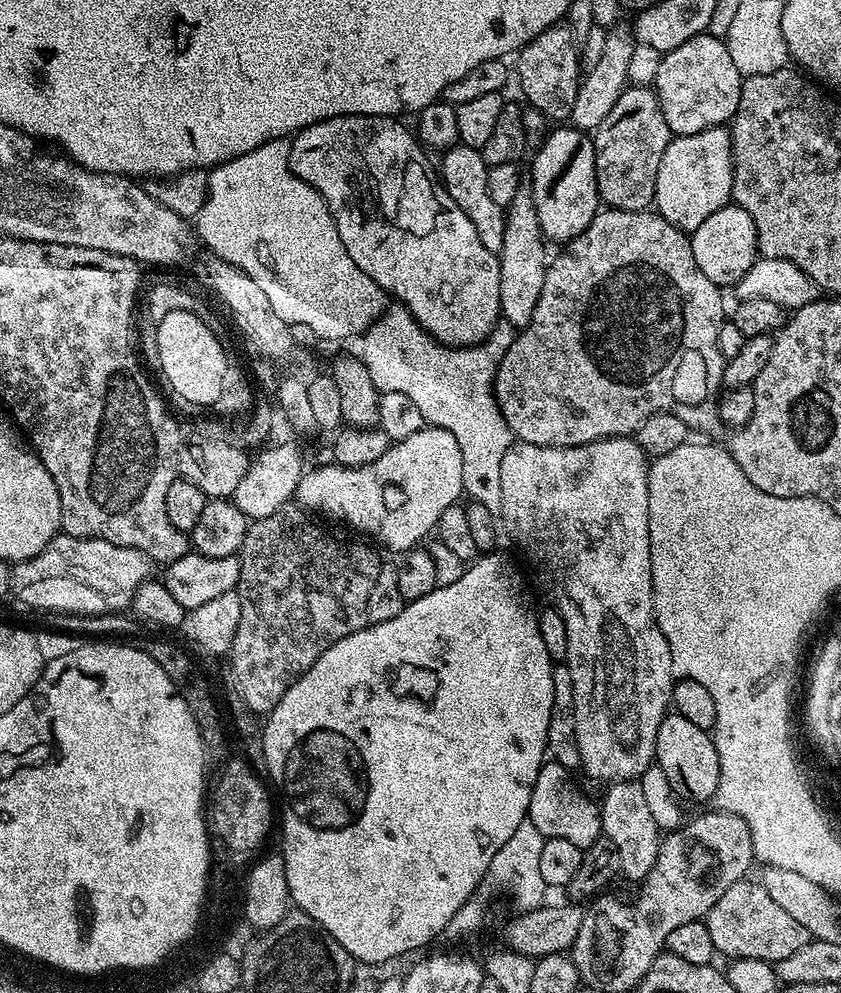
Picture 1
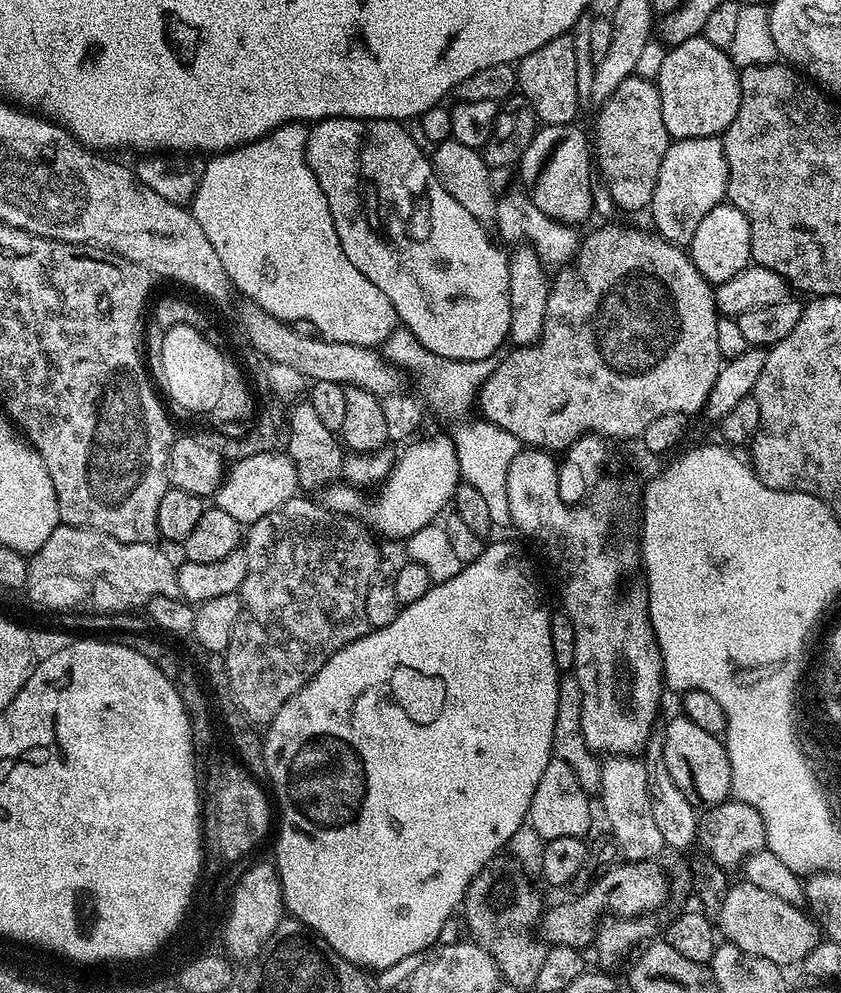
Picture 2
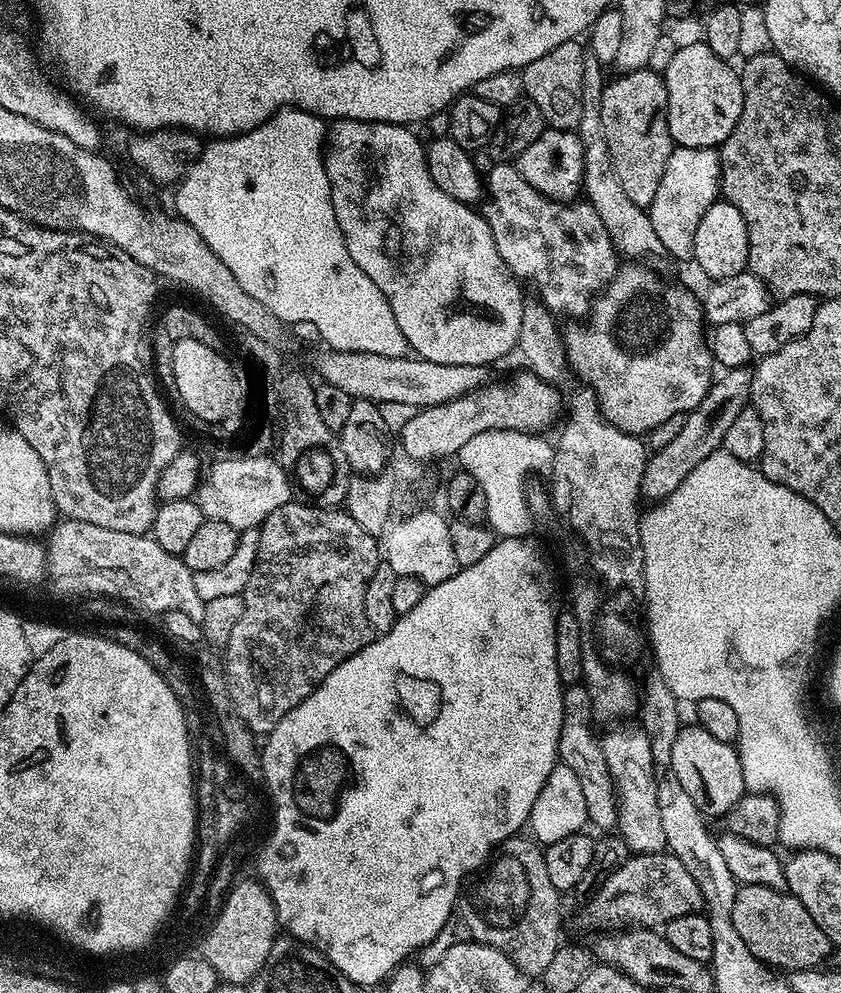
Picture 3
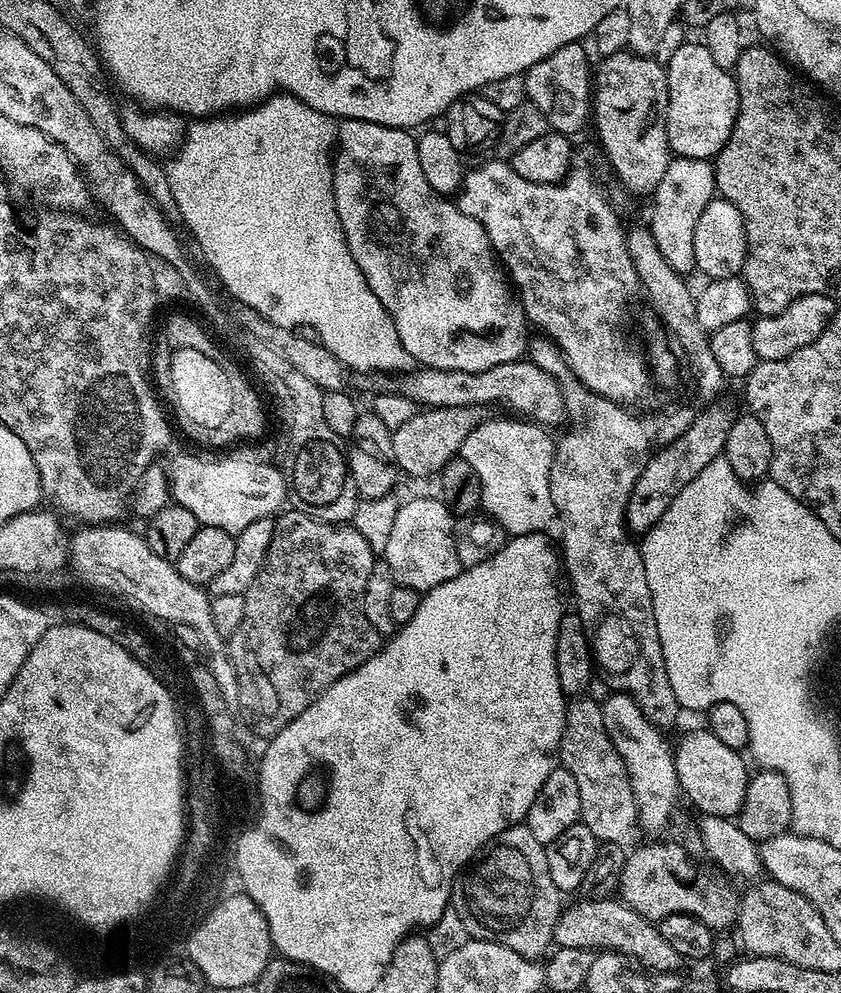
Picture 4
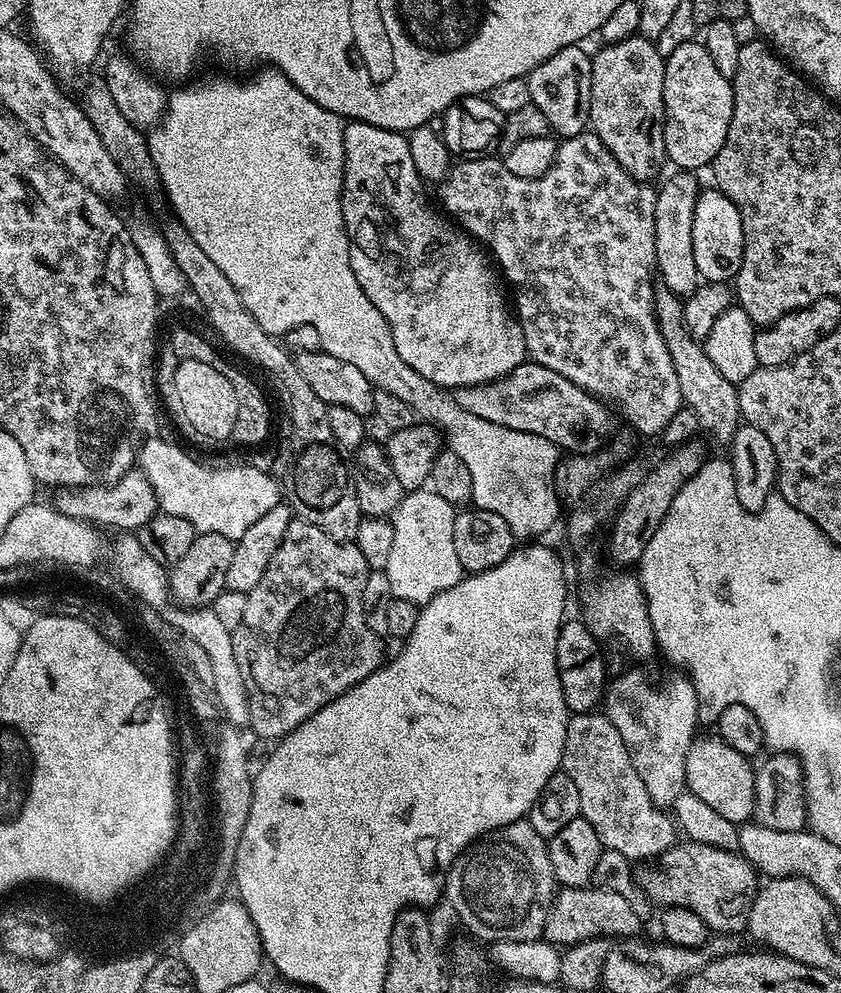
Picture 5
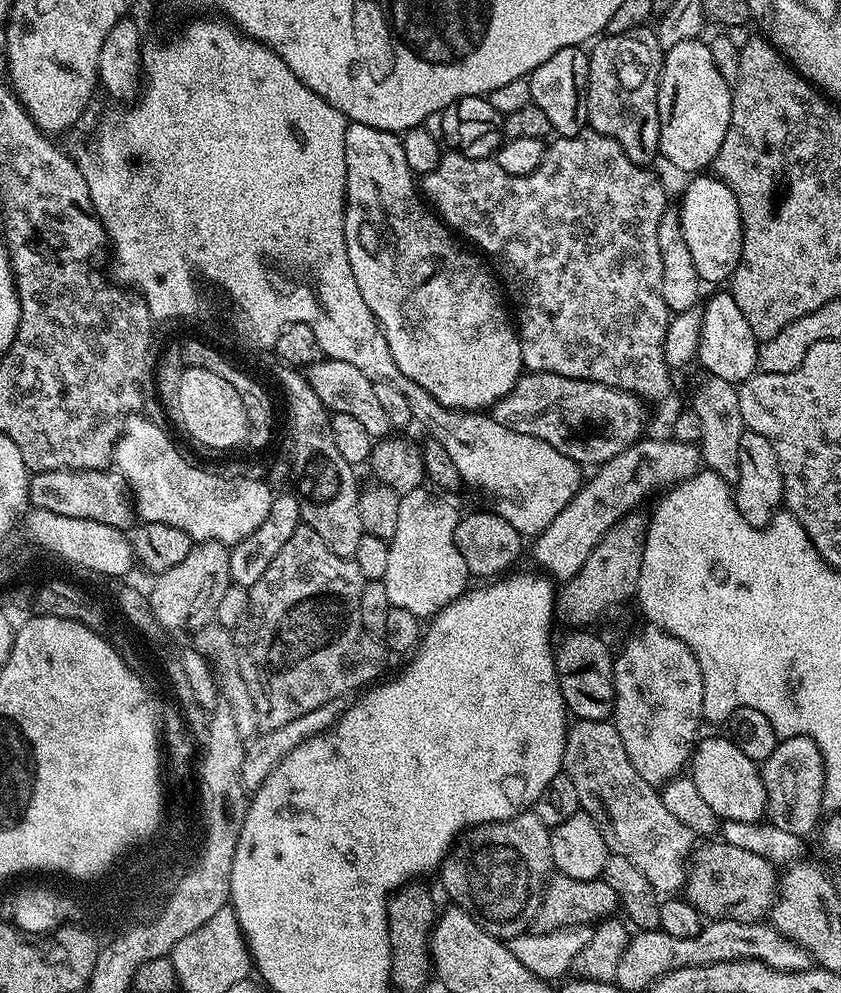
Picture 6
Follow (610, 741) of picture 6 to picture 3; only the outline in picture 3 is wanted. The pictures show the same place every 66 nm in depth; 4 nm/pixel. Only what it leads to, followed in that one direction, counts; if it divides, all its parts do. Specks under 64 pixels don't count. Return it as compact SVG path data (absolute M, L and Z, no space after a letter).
M583 683L570 684L564 689L564 713L562 714L562 734L558 738L559 763L570 766L574 770L575 777L582 786L583 797L586 800L588 819L592 824L596 823L600 830L612 830L617 827L616 813L616 787L612 781L610 770L606 766L606 754L602 754L600 745L601 737L596 736L592 729L594 717L590 694Z

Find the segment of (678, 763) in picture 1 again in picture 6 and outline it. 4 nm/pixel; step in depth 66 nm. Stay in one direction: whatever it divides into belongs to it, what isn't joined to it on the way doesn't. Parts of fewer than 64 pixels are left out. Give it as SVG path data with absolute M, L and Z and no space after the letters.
M706 736L695 745L690 761L690 777L698 786L699 793L721 821L761 823L765 819L768 803L764 777L758 764L743 754L735 739Z

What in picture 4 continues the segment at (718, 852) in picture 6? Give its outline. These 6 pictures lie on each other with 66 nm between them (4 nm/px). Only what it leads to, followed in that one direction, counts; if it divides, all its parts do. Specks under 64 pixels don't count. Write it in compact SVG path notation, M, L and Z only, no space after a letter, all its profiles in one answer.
M644 844L641 848L633 847L624 857L624 873L618 889L619 899L645 916L649 922L659 922L662 918L670 918L670 914L690 914L698 918L698 922L706 922L714 930L731 929L740 913L741 893L731 879L720 870L711 867L699 868L692 861L692 856L680 844Z

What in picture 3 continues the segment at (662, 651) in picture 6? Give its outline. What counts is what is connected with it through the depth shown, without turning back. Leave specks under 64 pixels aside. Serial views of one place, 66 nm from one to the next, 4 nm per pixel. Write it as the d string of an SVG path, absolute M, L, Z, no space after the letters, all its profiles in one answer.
M639 726L616 728L613 732L603 733L600 745L602 754L606 754L606 766L616 787L618 835L626 842L629 853L654 854L665 851L666 833L662 831L656 793L658 772L652 766L650 742L644 729Z

